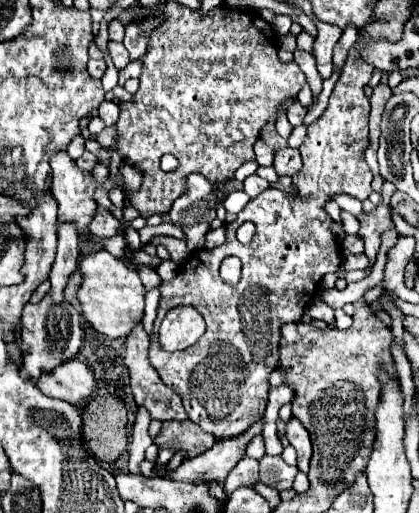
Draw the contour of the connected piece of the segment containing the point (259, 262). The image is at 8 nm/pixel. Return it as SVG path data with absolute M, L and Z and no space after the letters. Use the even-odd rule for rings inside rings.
M354 50L348 52L346 64L340 72L336 88L330 96L330 104L324 114L308 126L306 140L300 146L302 154L302 170L294 174L294 186L300 190L298 196L276 198L276 188L268 188L256 198L252 198L244 210L238 214L236 222L226 226L226 244L214 250L196 250L190 258L178 268L178 276L172 282L160 284L160 304L158 316L154 320L154 330L150 336L150 364L162 378L166 386L170 386L184 404L184 410L192 422L196 422L208 434L214 434L216 440L238 438L244 434L250 424L258 422L264 414L268 402L268 376L274 368L278 368L278 342L280 342L280 326L286 322L298 322L308 308L310 300L318 292L318 284L324 274L336 272L340 268L340 244L334 240L330 228L332 220L324 212L324 204L334 194L350 194L358 200L366 200L372 192L372 172L364 160L364 152L368 148L368 114L370 102L364 94L364 86L368 84L374 66L362 62ZM244 222L254 222L256 234L248 244L240 244L236 240L236 230ZM226 256L238 256L242 260L242 276L236 286L228 286L220 278L220 262ZM176 306L192 306L206 322L206 332L200 342L182 350L182 352L164 352L158 346L158 326L164 320L166 312Z

